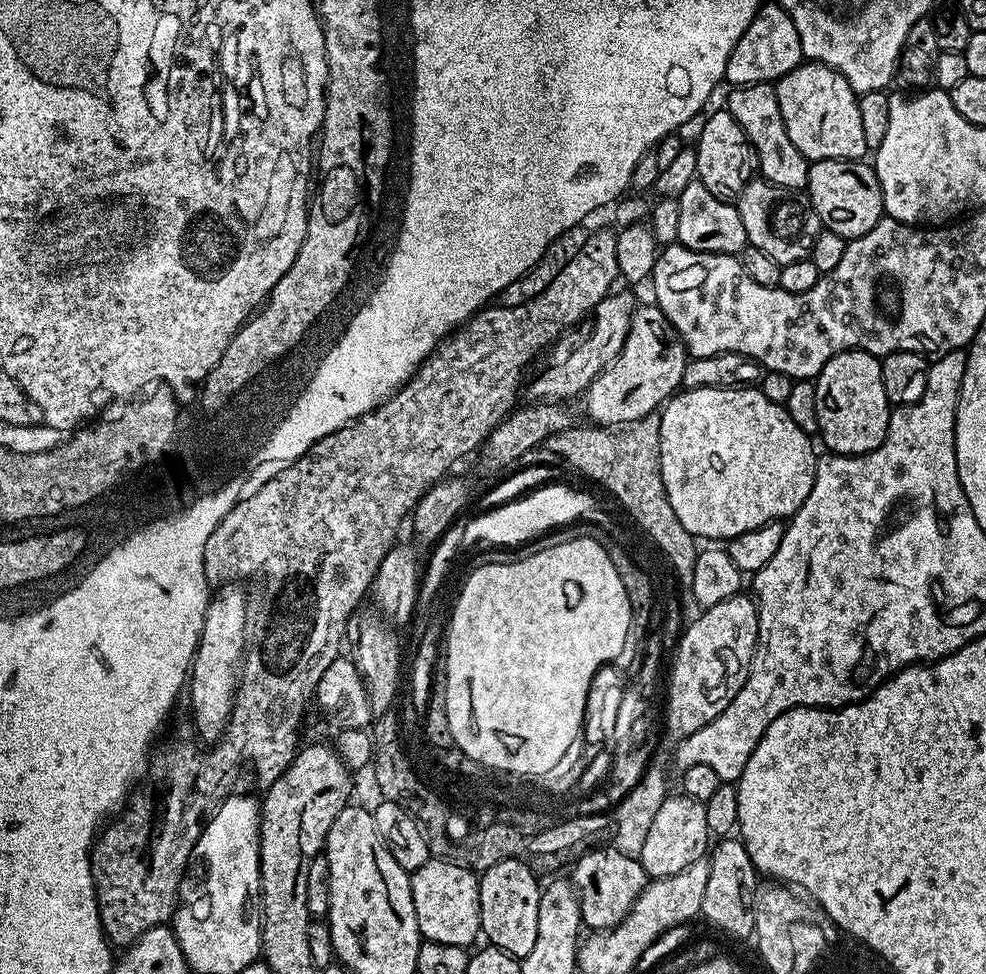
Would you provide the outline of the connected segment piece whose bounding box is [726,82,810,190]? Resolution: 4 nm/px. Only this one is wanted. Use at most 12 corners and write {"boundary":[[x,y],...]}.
{"boundary":[[740,82],[726,111],[759,175],[804,190],[810,161],[786,134],[771,83]]}

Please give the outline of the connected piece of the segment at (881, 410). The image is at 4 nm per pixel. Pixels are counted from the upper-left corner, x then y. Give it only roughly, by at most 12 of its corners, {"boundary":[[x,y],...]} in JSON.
{"boundary":[[839,352],[815,377],[819,439],[861,456],[886,438],[880,360]]}

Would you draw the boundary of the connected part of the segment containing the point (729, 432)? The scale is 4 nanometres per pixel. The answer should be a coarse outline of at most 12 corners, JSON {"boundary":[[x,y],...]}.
{"boundary":[[759,387],[663,405],[660,473],[691,536],[790,518],[818,452]]}

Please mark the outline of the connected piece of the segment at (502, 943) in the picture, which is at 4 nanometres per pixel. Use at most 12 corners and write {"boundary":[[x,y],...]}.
{"boundary":[[523,859],[479,877],[480,930],[523,958],[538,933],[541,881]]}

